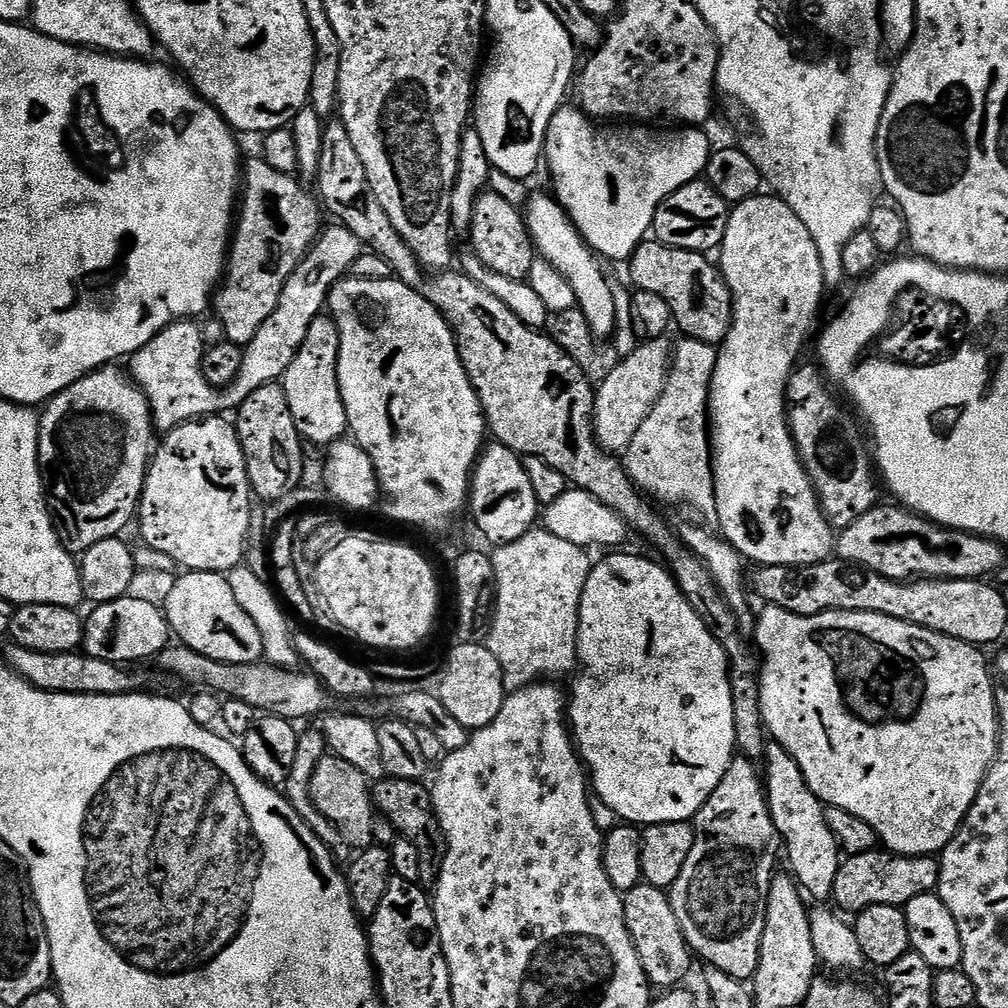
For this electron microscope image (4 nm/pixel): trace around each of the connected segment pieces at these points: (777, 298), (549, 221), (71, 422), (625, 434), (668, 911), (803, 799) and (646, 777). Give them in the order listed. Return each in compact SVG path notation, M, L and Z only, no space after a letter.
M757 194L749 200L743 200L741 204L735 205L728 213L728 225L724 235L724 243L718 249L718 267L724 274L724 281L732 291L732 325L726 334L722 347L719 349L714 378L712 379L712 393L708 399L708 410L710 413L710 435L712 437L712 473L714 474L714 496L718 506L718 518L715 523L725 540L729 540L735 546L745 561L753 565L763 566L765 564L781 564L787 568L794 568L806 564L820 564L833 555L836 546L836 536L828 519L824 517L824 511L820 508L820 499L816 497L814 486L806 474L804 464L796 449L796 443L792 437L792 431L788 425L788 383L793 372L798 367L800 355L808 344L808 339L817 331L816 319L820 316L820 307L824 304L824 271L822 270L822 258L818 258L818 246L814 246L814 238L810 238L810 230L802 226L802 218L786 206L780 197L775 194Z
M533 195L526 205L526 219L528 232L532 235L532 243L535 244L537 253L554 270L560 271L566 282L573 287L578 309L585 315L588 332L597 341L607 341L607 336L611 337L617 331L618 323L614 306L614 284L613 281L608 281L608 276L604 273L605 265L601 257L592 251L579 230L573 226L567 210L560 205L555 195Z
M105 366L98 371L84 376L78 382L74 382L66 390L62 390L58 395L47 401L40 418L40 437L38 438L38 450L40 451L40 472L44 476L44 490L48 493L48 509L52 512L52 521L56 523L56 533L66 551L73 554L82 554L90 550L90 546L95 546L97 542L102 542L106 538L117 538L120 532L128 523L133 523L140 506L140 495L144 489L144 479L148 473L148 465L154 455L154 425L152 422L152 407L148 404L148 399L143 390L135 384L127 371L124 372L120 366Z
M645 339L636 345L631 353L625 355L618 365L595 389L596 409L594 424L596 440L609 454L620 454L628 449L638 426L646 422L650 410L658 402L662 390L668 381L668 370L672 362L673 345L667 339Z
M642 882L634 890L623 893L623 897L626 930L630 930L634 950L638 950L638 958L642 962L642 970L646 970L649 984L660 990L675 989L679 980L687 978L694 953L682 934L682 926L678 926L669 893Z
M765 743L762 764L766 769L762 776L764 795L768 797L768 809L776 827L776 835L782 841L783 851L784 848L788 851L791 875L816 902L831 901L842 853L830 826L826 826L825 805L816 797L814 790L810 790L798 762L794 762L792 755L781 744Z
M620 550L615 554L605 555L608 556L605 560L597 559L595 563L593 563L590 578L586 578L586 586L582 590L580 625L578 626L578 638L576 639L578 675L575 677L577 680L576 685L572 688L572 696L570 692L570 732L574 737L578 755L581 761L586 765L587 771L590 773L590 784L594 789L595 795L600 796L602 802L606 802L606 806L610 806L610 810L614 810L614 814L621 821L627 822L633 826L669 824L670 822L682 822L683 820L691 821L698 815L700 809L704 807L704 803L710 798L710 794L716 789L718 782L722 782L726 770L732 765L733 759L737 755L736 739L734 738L734 702L730 698L730 682L728 681L728 656L722 650L720 643L714 638L714 634L710 634L710 630L706 630L706 624L702 622L702 618L698 618L698 614L694 614L694 608L690 606L690 602L686 602L686 598L682 592L678 590L676 579L672 577L672 573L668 571L667 567L665 567L663 563L655 564L654 561L647 560L644 556L631 556L630 553L624 551L628 550Z

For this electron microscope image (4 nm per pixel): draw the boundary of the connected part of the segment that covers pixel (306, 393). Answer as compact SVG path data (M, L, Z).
M321 314L314 318L314 322L310 322L310 331L306 334L306 342L302 342L302 350L294 354L294 362L290 362L286 374L282 377L286 402L290 402L294 426L298 426L301 437L309 445L312 443L331 446L349 435L346 406L342 402L338 386L339 349L338 326L331 315Z

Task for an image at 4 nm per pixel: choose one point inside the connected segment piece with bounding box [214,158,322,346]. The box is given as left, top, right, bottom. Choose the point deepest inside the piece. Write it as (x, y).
(278, 221)

